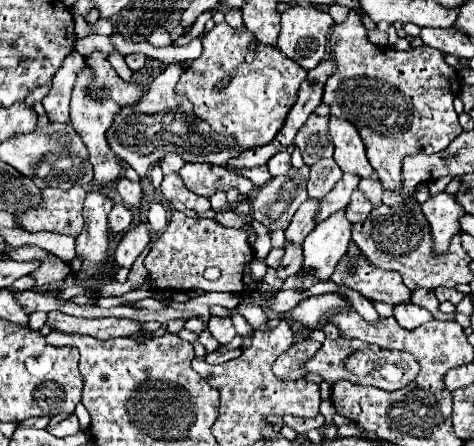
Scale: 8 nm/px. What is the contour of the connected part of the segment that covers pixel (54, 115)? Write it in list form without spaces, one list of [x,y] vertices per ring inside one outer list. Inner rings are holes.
[[[71,51],[59,71],[53,77],[53,89],[49,95],[43,99],[43,107],[47,111],[47,117],[51,123],[67,123],[69,121],[69,111],[67,111],[67,99],[71,97],[71,83],[75,83],[75,71],[83,67],[83,55],[77,51]]]

